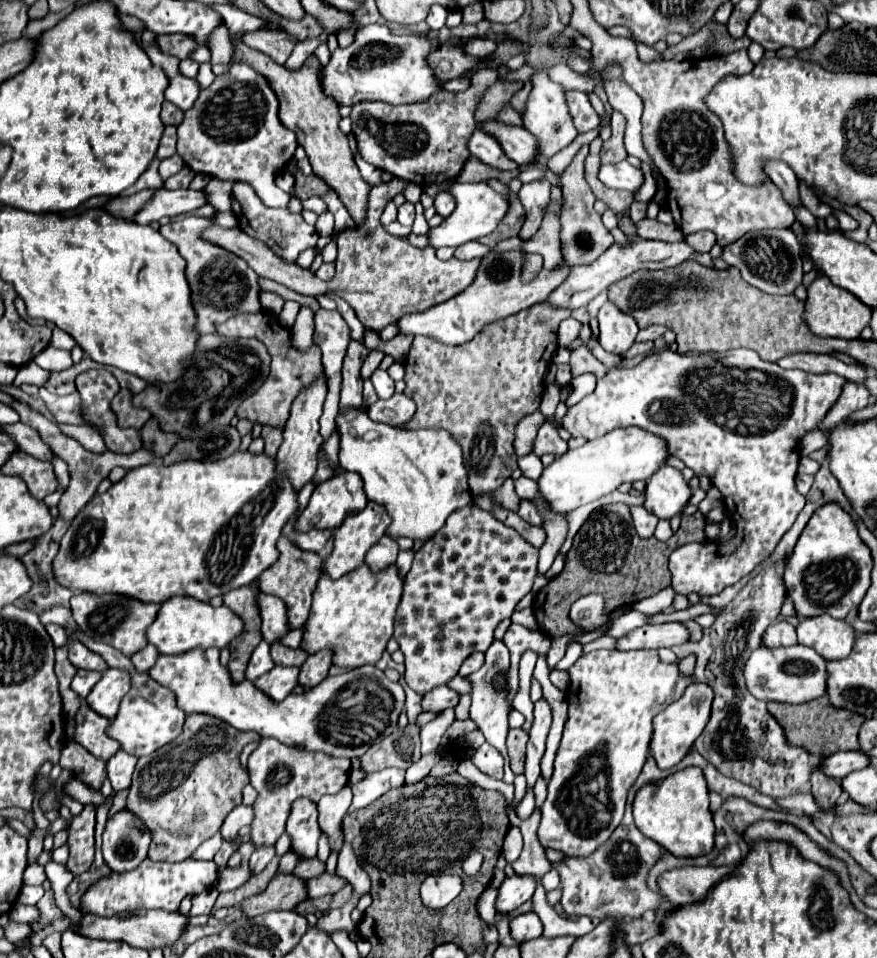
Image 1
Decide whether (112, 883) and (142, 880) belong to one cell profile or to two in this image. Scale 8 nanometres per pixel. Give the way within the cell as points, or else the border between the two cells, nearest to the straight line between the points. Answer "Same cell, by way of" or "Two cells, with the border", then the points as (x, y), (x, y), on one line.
Same cell, by way of (127, 884)

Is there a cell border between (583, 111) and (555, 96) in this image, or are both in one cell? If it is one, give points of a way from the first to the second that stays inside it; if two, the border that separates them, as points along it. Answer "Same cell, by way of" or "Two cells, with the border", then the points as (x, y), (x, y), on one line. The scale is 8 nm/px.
Two cells, with the border (566, 91), (565, 98), (569, 109), (569, 114), (571, 115), (573, 124), (575, 125), (575, 128), (577, 129), (578, 133)

